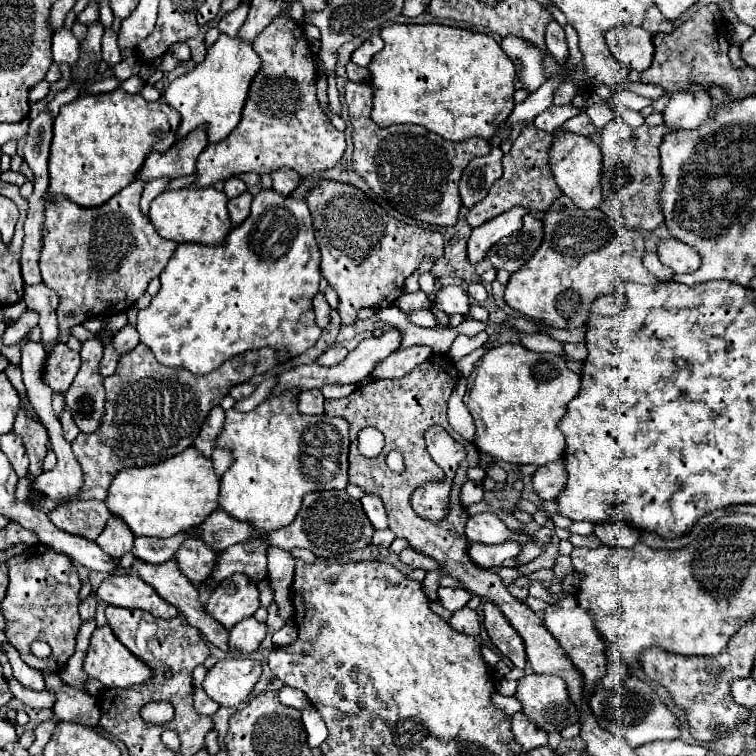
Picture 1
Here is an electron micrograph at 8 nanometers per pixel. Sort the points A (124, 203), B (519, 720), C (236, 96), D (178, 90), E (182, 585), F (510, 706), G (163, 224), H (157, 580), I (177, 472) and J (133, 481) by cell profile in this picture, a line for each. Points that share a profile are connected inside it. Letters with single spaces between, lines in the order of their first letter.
A
B
C D
E H
F
G
I J

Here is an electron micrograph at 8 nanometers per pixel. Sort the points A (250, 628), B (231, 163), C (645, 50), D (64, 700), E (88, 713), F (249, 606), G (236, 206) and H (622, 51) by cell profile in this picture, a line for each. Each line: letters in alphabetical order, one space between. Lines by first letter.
A
B
C H
D E
F
G

